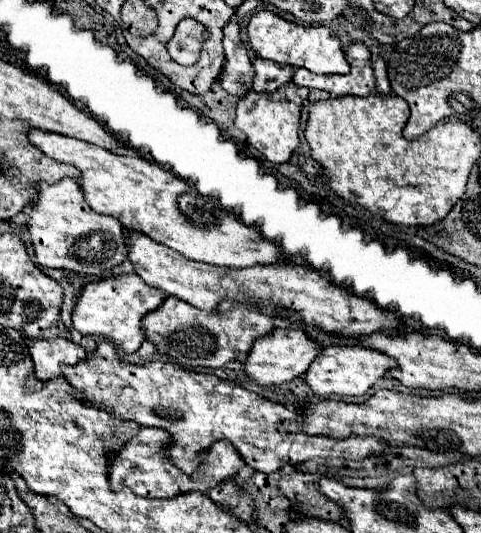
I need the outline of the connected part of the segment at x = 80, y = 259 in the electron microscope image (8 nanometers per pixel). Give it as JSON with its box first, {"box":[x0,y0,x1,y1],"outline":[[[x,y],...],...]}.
{"box":[27,179,127,277],"outline":[[[61,179],[55,185],[49,183],[39,183],[39,197],[33,203],[33,211],[31,211],[31,223],[27,227],[31,241],[33,241],[33,249],[35,249],[35,257],[37,263],[41,267],[47,269],[65,269],[71,273],[79,273],[79,275],[93,275],[93,277],[101,277],[105,273],[109,273],[113,267],[121,265],[127,259],[127,243],[125,243],[125,229],[119,221],[115,221],[115,217],[107,217],[107,215],[99,215],[95,213],[89,203],[85,201],[85,195],[79,187],[79,179]]]}

